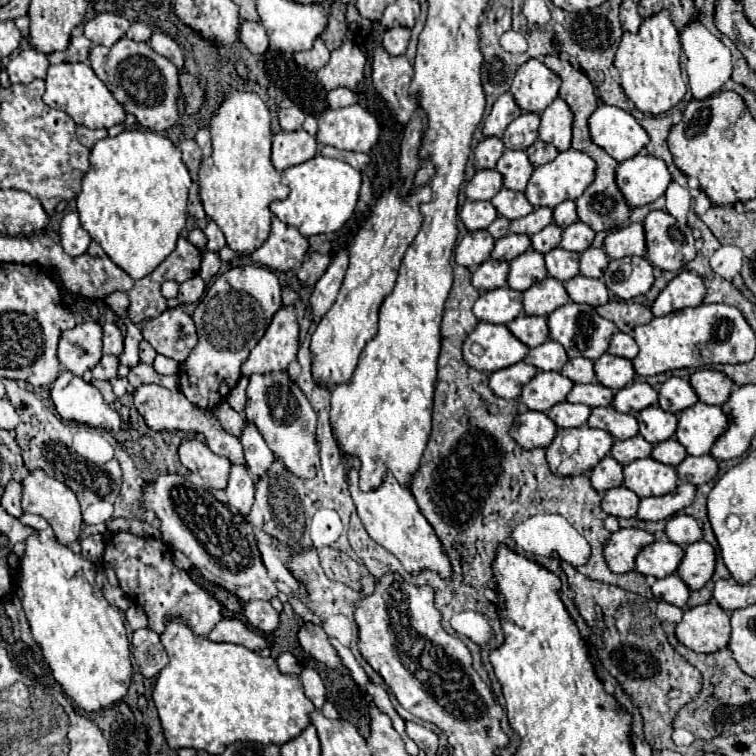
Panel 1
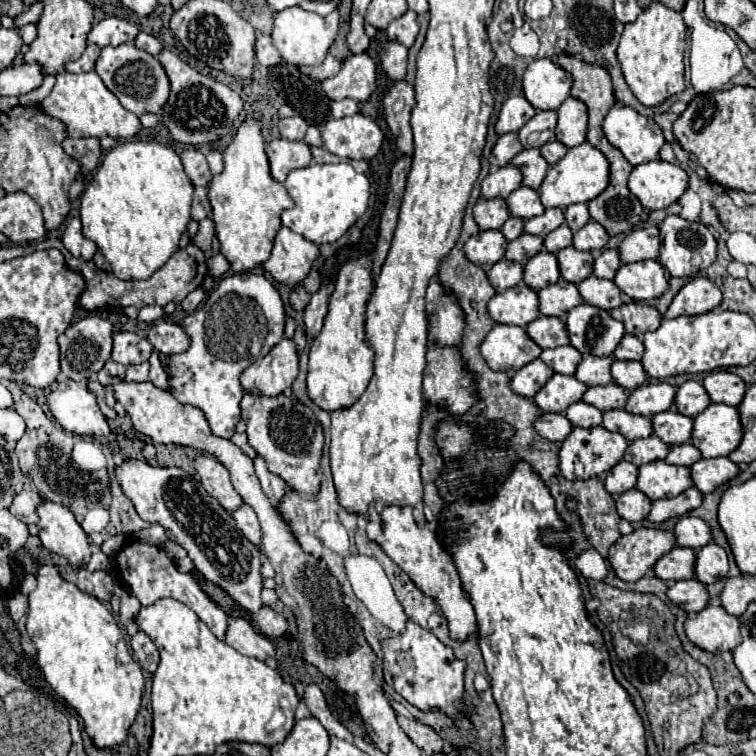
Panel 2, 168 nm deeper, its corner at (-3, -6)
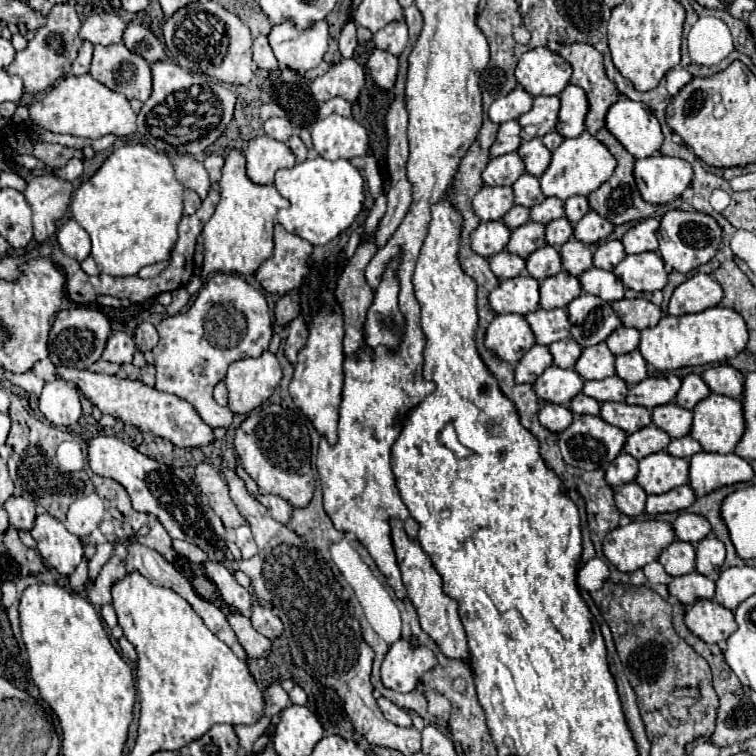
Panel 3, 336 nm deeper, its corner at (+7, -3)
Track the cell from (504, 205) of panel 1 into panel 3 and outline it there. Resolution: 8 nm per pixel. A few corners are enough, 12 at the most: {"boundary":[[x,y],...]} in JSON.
{"boundary":[[524,173],[512,185],[514,203],[534,207],[544,201],[536,177]]}

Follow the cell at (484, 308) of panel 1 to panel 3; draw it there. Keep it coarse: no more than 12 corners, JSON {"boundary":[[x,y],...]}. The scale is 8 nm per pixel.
{"boundary":[[530,275],[502,281],[490,307],[528,315],[538,309],[538,281]]}

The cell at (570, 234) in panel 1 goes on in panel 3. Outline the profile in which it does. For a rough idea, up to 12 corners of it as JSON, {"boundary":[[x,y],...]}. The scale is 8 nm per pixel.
{"boundary":[[594,211],[574,225],[574,239],[600,243],[614,225]]}

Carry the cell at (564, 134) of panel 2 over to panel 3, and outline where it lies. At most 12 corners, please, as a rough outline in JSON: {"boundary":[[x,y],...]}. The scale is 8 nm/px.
{"boundary":[[576,85],[560,93],[556,133],[578,137],[584,131],[588,99]]}

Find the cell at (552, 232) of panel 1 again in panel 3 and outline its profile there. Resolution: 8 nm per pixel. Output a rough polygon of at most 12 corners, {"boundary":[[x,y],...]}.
{"boundary":[[566,217],[546,225],[546,243],[560,247],[572,239]]}

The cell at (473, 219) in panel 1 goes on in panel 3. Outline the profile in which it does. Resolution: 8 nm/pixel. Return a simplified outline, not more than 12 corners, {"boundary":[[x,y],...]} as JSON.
{"boundary":[[482,187],[472,211],[502,219],[514,205],[510,187]]}

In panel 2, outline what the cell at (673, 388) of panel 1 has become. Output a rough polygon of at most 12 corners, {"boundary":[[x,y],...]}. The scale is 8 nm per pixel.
{"boundary":[[700,382],[678,386],[680,414],[698,416],[710,406],[710,396]]}

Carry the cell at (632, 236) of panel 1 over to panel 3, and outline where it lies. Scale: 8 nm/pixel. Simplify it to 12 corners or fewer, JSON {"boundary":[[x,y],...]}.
{"boundary":[[644,219],[624,237],[626,253],[658,249],[658,219]]}

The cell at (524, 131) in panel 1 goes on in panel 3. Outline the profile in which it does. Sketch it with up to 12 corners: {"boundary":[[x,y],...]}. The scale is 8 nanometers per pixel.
{"boundary":[[556,95],[536,97],[518,119],[521,137],[544,137],[558,121]]}

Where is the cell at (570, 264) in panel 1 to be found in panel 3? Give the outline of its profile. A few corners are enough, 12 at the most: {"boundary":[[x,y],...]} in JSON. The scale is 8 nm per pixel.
{"boundary":[[566,241],[562,269],[574,277],[592,267],[594,245]]}

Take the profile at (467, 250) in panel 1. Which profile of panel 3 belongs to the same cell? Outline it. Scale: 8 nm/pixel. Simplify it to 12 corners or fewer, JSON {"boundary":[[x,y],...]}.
{"boundary":[[502,221],[480,223],[470,247],[488,259],[504,251],[510,229]]}

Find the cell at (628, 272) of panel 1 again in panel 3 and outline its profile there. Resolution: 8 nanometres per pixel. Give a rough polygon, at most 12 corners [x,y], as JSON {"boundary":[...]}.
{"boundary":[[658,253],[626,255],[612,273],[636,293],[664,289]]}

